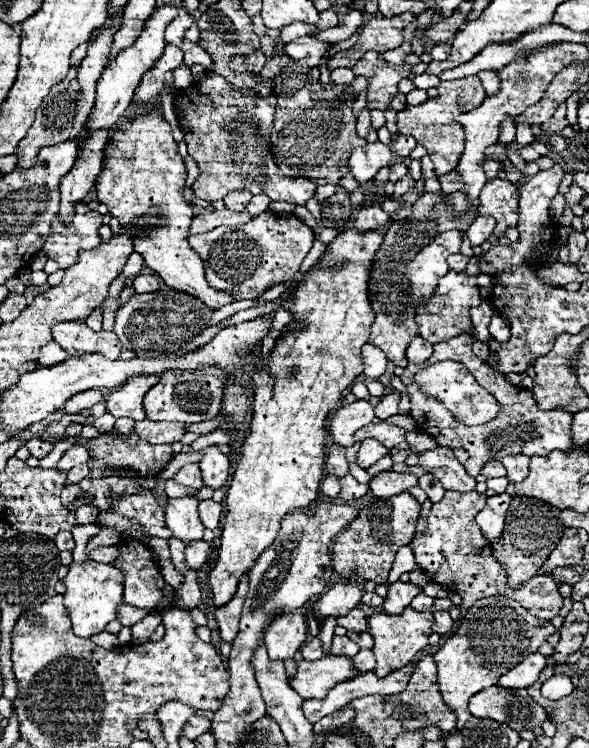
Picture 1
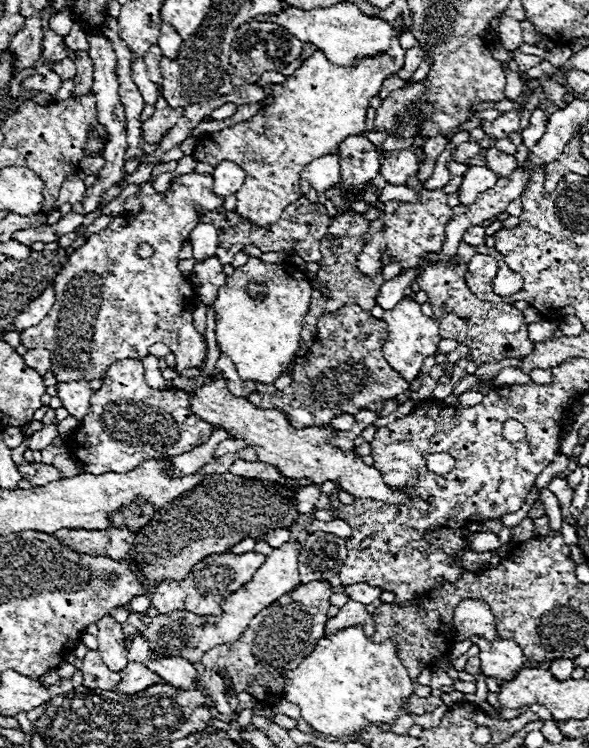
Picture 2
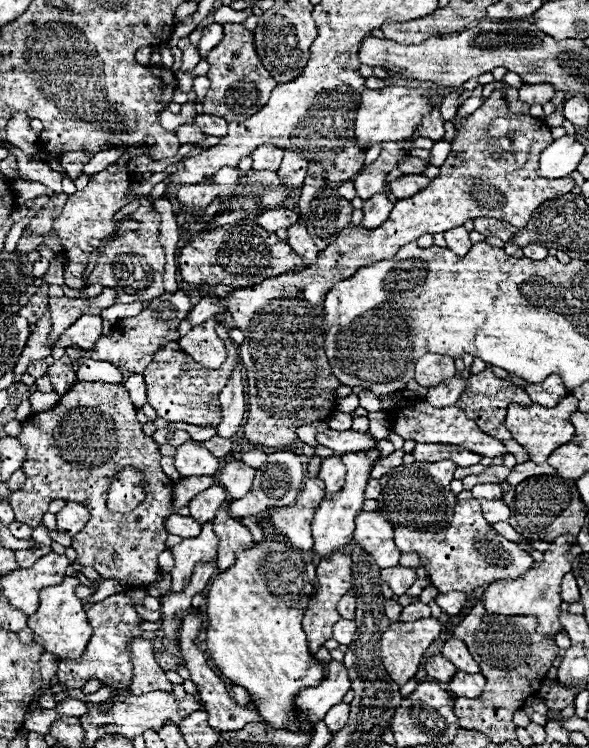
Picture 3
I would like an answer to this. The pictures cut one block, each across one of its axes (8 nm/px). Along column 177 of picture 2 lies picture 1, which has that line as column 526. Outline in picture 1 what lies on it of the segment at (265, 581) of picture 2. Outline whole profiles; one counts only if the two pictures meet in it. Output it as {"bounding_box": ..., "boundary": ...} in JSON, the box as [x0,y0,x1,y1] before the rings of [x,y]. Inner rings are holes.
{"bounding_box":[434,596,556,730],"boundary":[[[488,596],[476,600],[456,634],[452,634],[434,654],[440,694],[458,718],[456,728],[462,730],[464,724],[472,718],[472,714],[468,712],[470,696],[478,694],[484,688],[496,686],[498,678],[508,672],[508,668],[514,668],[516,664],[520,664],[520,660],[524,660],[524,656],[536,652],[554,632],[556,628],[550,624],[550,620],[530,616],[520,604],[506,596]]]}

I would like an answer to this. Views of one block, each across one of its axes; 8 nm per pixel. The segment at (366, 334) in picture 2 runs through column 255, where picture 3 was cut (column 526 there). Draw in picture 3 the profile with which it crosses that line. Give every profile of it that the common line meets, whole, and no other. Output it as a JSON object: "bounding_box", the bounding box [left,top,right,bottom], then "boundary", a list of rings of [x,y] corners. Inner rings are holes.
{"bounding_box":[456,368,532,440],"boundary":[[[488,368],[484,372],[480,372],[480,374],[472,374],[466,380],[466,390],[460,396],[460,400],[456,402],[456,406],[462,408],[470,420],[474,420],[484,432],[488,432],[490,436],[494,436],[498,440],[508,438],[508,430],[502,424],[504,424],[504,418],[506,418],[506,408],[510,404],[532,404],[532,400],[522,388],[512,384],[510,380],[496,378],[492,374],[492,370],[488,370]]]}

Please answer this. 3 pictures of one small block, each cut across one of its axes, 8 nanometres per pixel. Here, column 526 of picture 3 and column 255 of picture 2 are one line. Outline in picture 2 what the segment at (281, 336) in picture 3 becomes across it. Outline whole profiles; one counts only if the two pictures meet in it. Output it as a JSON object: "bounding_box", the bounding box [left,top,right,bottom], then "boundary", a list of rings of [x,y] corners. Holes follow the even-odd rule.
{"bounding_box":[192,32,406,226],"boundary":[[[396,32],[388,52],[360,58],[342,68],[334,66],[324,52],[316,50],[284,84],[270,86],[274,102],[260,108],[256,116],[198,138],[192,154],[198,162],[216,166],[222,160],[232,160],[248,172],[246,182],[240,192],[236,192],[236,210],[242,218],[258,226],[276,222],[282,210],[302,196],[298,184],[302,168],[320,156],[336,154],[346,136],[356,136],[366,130],[370,98],[378,94],[382,82],[390,74],[398,74],[404,66],[406,50],[398,42],[400,34],[402,32]]]}

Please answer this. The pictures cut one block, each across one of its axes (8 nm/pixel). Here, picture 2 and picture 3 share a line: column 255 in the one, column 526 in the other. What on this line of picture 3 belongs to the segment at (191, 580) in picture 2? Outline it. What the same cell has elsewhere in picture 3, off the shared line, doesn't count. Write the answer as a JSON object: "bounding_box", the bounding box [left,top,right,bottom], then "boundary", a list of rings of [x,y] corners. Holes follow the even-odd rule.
{"bounding_box":[394,498,534,594],"boundary":[[[474,498],[458,500],[454,508],[454,518],[442,534],[428,534],[410,528],[394,528],[394,540],[402,554],[414,552],[420,562],[424,562],[426,574],[432,584],[442,592],[464,592],[470,594],[476,588],[482,588],[500,580],[518,580],[530,568],[534,568],[534,558],[522,550],[518,544],[500,536],[482,516],[480,502]]]}

